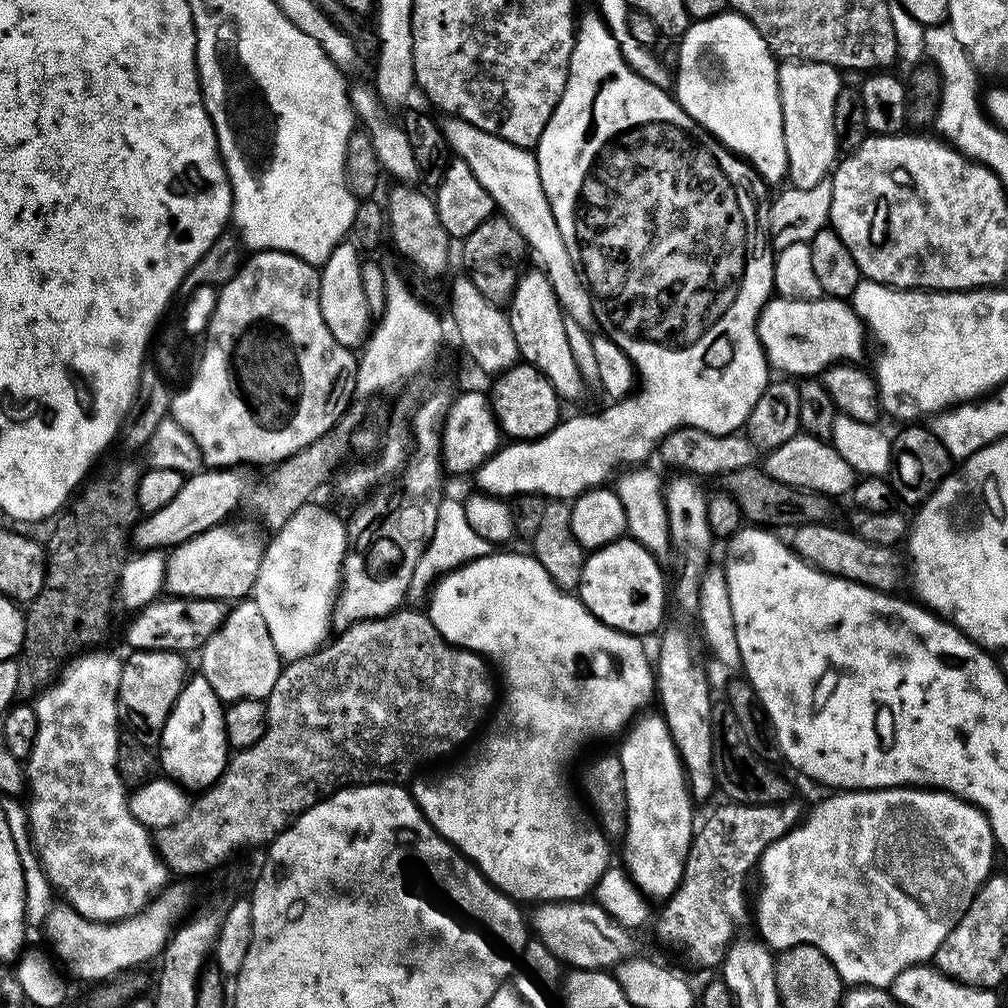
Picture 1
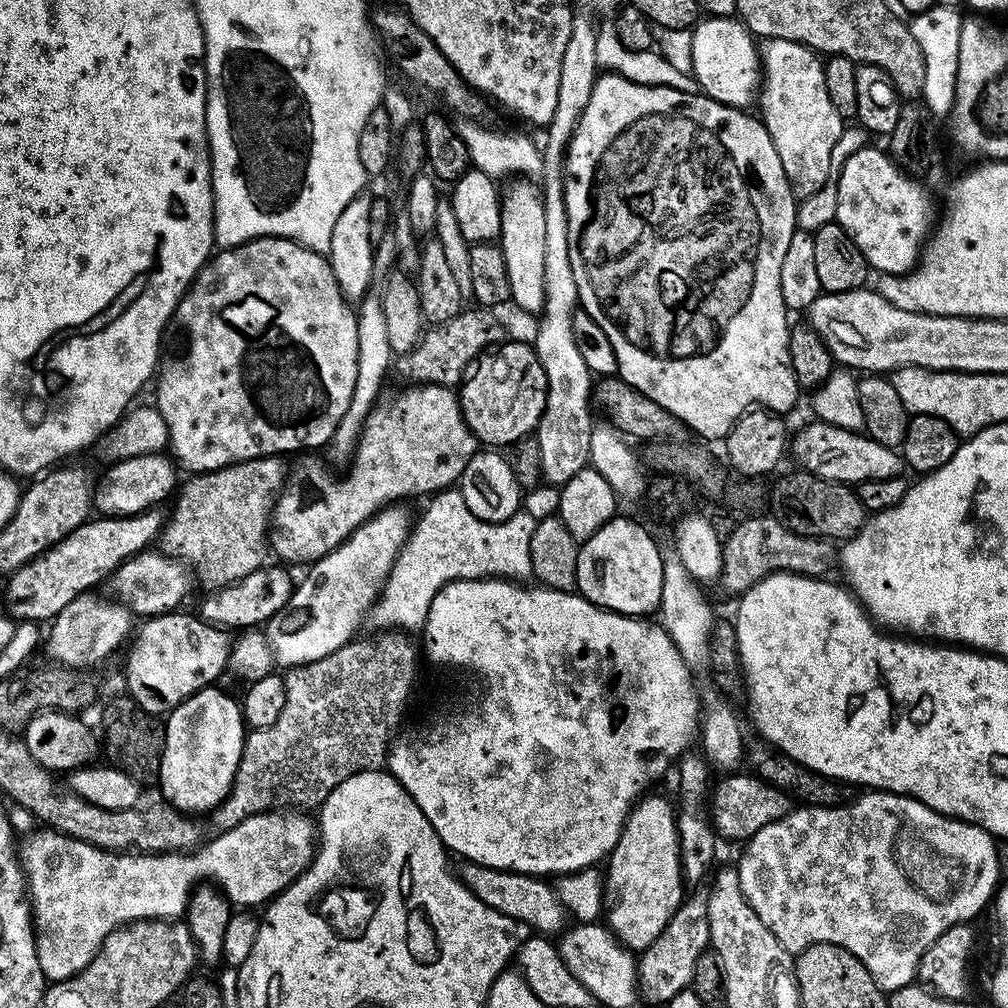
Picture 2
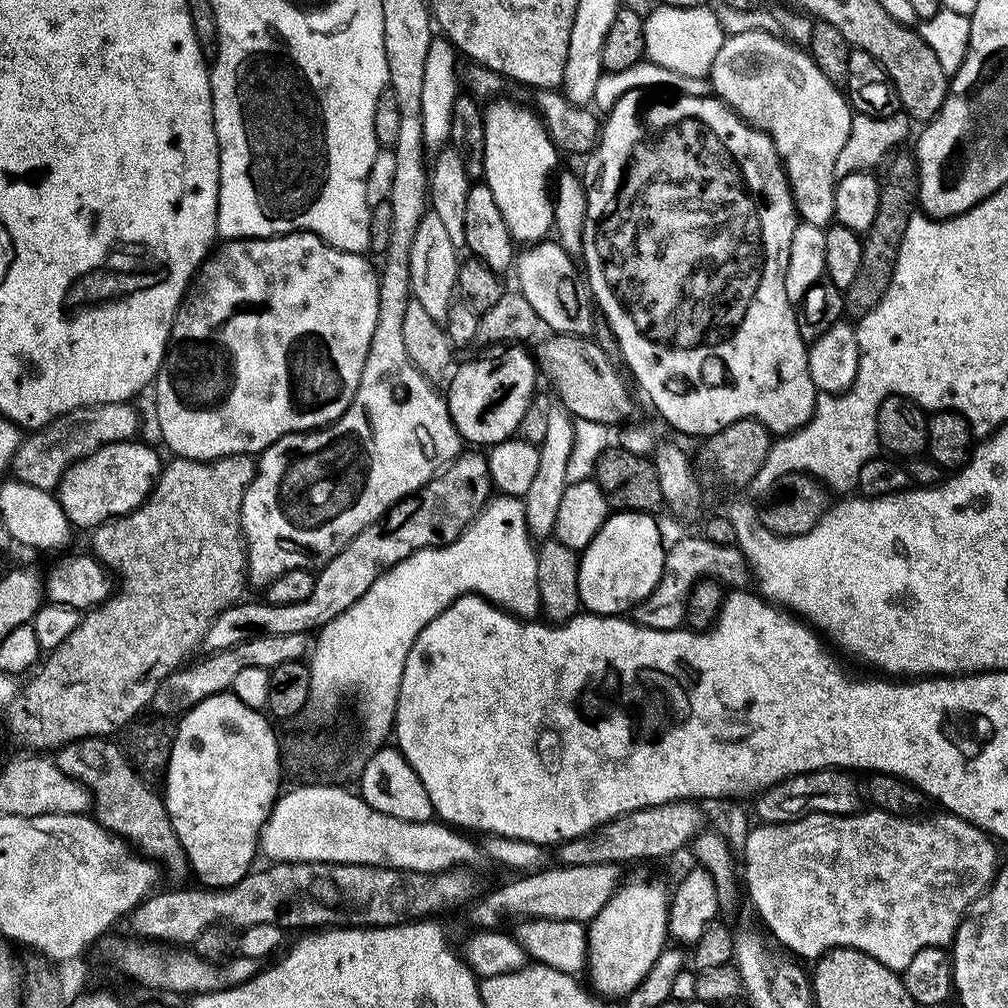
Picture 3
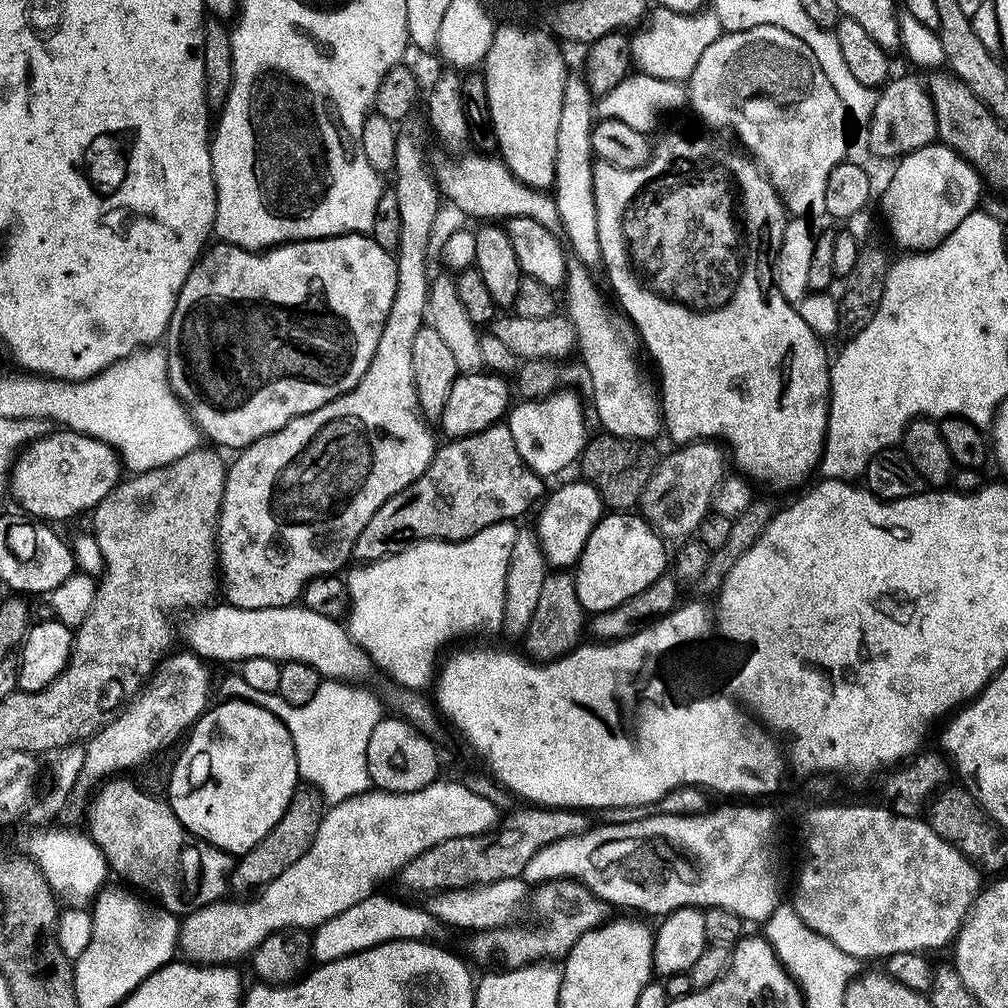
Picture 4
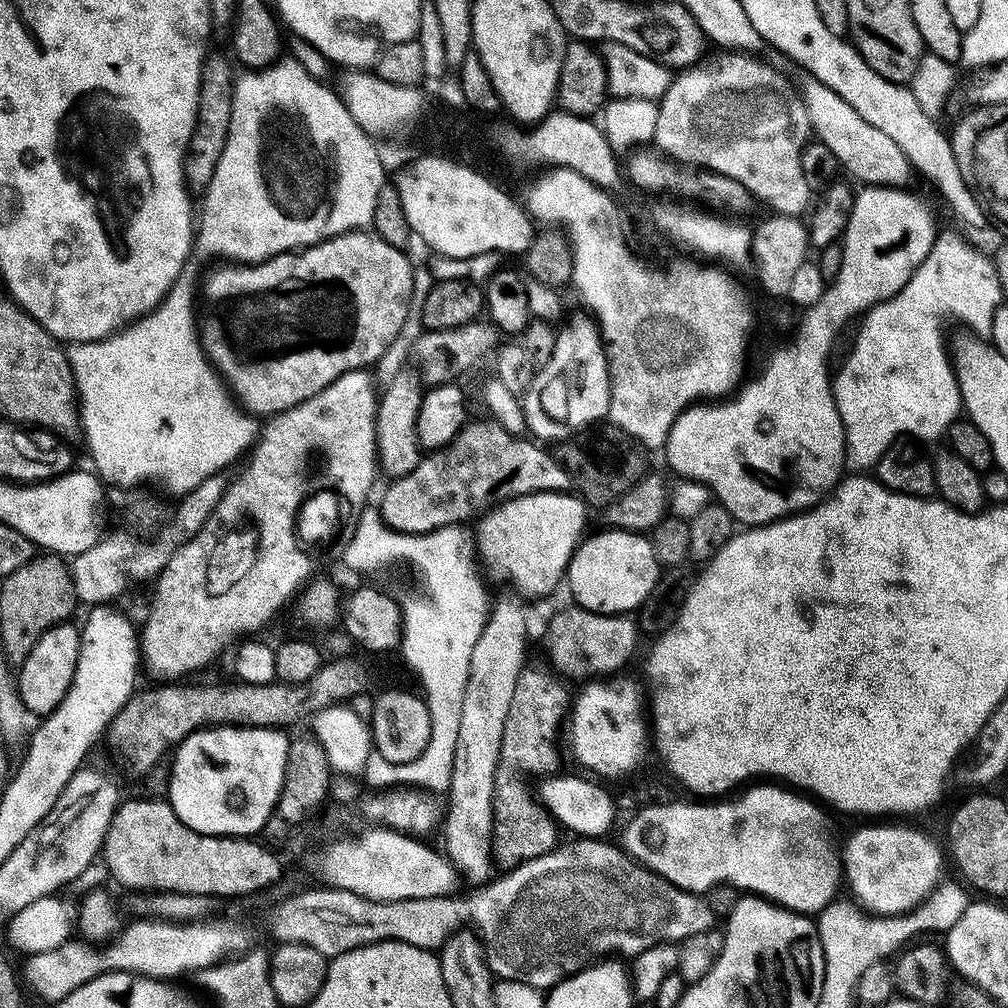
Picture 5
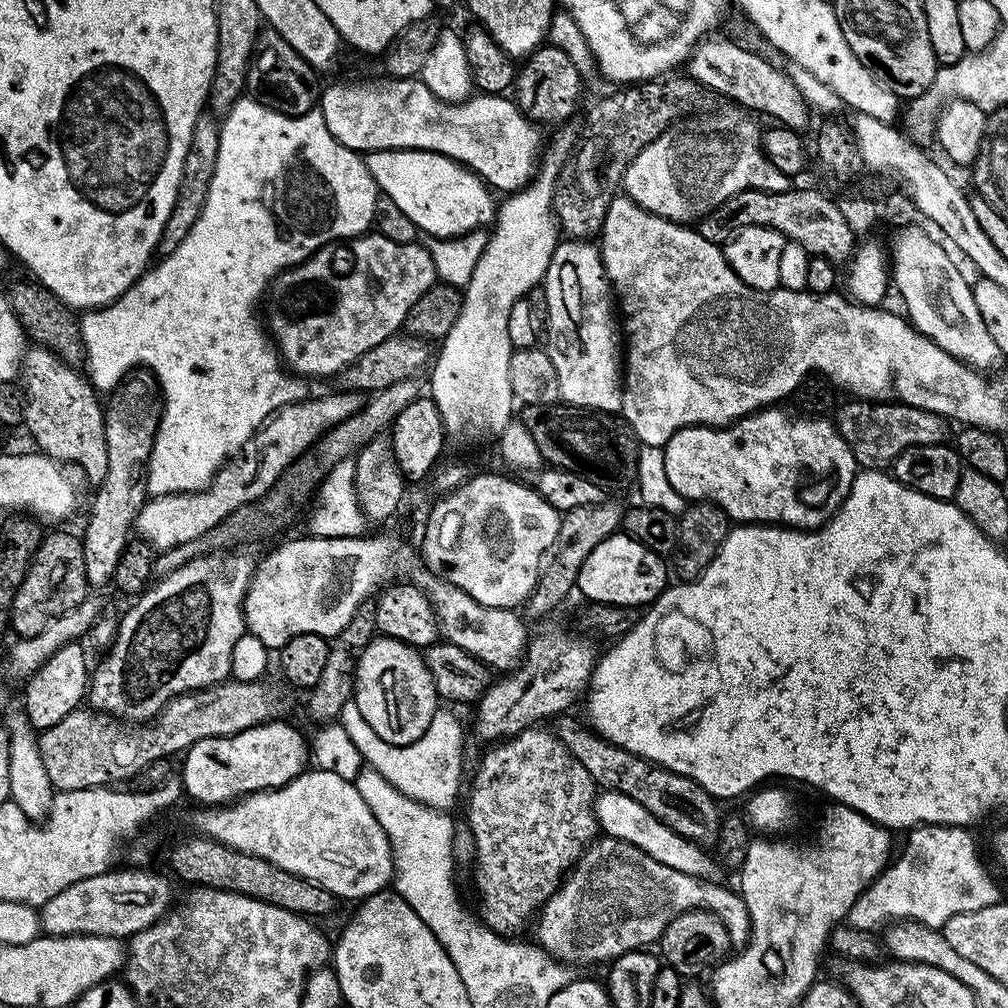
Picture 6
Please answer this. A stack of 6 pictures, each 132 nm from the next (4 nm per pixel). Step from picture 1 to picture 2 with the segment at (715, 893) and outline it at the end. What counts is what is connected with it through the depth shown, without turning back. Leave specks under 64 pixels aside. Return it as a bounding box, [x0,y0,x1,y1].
[636,895,710,1005]

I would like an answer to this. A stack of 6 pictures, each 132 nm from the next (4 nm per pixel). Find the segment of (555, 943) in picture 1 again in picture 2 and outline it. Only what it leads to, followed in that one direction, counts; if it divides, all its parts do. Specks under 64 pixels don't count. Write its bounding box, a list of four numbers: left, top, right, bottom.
[458,862,566,934]

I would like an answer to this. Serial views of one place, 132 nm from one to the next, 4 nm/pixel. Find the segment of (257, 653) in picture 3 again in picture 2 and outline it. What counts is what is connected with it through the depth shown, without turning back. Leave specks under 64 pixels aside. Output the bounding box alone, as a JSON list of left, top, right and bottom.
[266,506,414,669]

